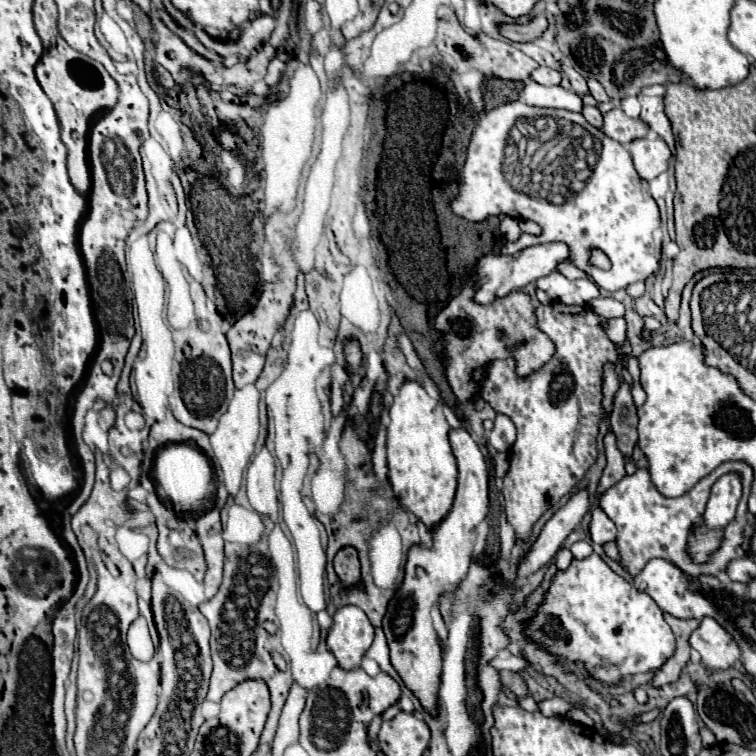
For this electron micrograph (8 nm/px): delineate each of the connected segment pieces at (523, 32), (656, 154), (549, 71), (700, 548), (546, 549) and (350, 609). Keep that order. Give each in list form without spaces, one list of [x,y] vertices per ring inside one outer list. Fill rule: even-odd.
[[[540,14],[528,24],[502,24],[500,28],[502,28],[502,34],[512,42],[532,42],[540,38],[542,32],[548,28],[548,20],[544,14]]]
[[[640,138],[630,144],[634,168],[644,180],[652,180],[666,172],[670,160],[670,148],[662,138]]]
[[[536,68],[536,70],[532,72],[532,80],[536,80],[538,84],[544,84],[544,86],[560,84],[562,72],[560,72],[560,70],[554,70],[554,68]]]
[[[700,526],[688,536],[686,552],[696,564],[706,564],[710,556],[720,548],[720,542],[716,542],[716,536],[712,536],[712,526]]]
[[[582,488],[576,494],[572,494],[572,498],[568,500],[568,504],[562,506],[544,524],[538,540],[534,542],[534,546],[530,548],[530,552],[526,554],[526,558],[520,562],[520,568],[518,568],[520,578],[526,578],[526,576],[534,574],[538,568],[542,568],[544,564],[548,564],[548,560],[554,558],[554,554],[562,548],[562,544],[566,542],[568,534],[576,526],[580,526],[580,522],[586,516],[588,510],[590,510],[588,490]]]
[[[342,606],[334,614],[334,624],[328,632],[328,648],[338,660],[338,666],[352,670],[360,666],[362,656],[370,648],[374,628],[368,616],[358,606]]]

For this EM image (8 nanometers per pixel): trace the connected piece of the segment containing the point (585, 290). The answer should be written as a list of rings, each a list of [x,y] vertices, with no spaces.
[[[554,272],[552,276],[544,276],[544,280],[536,280],[536,286],[544,290],[554,302],[562,304],[588,304],[592,298],[598,298],[598,286],[590,280],[568,280],[560,272]]]

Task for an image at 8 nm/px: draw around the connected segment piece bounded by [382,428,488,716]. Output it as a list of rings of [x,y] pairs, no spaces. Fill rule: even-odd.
[[[464,428],[450,432],[450,444],[458,464],[458,490],[454,504],[446,518],[442,518],[436,528],[430,530],[432,548],[422,544],[414,544],[410,548],[404,566],[404,582],[390,600],[382,620],[382,630],[390,648],[390,662],[430,716],[438,716],[438,692],[444,664],[440,636],[434,630],[430,612],[438,604],[440,596],[452,592],[466,578],[474,556],[472,550],[478,536],[478,524],[488,512],[488,465],[480,446]]]

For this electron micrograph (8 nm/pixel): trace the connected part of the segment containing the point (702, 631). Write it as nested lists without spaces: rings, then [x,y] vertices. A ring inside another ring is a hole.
[[[704,618],[690,636],[690,646],[700,652],[702,662],[710,672],[730,668],[740,658],[740,648],[730,632],[714,618]]]

